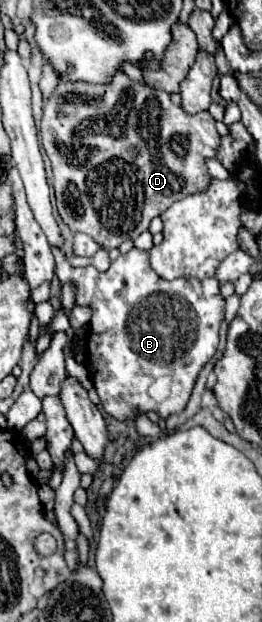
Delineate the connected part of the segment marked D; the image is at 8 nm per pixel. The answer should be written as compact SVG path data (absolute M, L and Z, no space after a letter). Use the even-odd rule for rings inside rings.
M122 71L114 73L112 81L102 85L66 81L60 77L56 89L44 103L40 135L52 163L56 205L62 221L72 231L90 235L104 249L116 249L122 241L136 239L148 229L150 221L164 213L172 203L190 193L202 191L210 179L204 159L214 157L216 147L220 145L214 117L210 117L208 111L188 115L170 101L166 91L138 83ZM76 143L86 147L86 159L76 159Z

